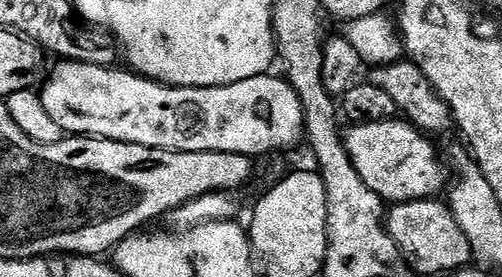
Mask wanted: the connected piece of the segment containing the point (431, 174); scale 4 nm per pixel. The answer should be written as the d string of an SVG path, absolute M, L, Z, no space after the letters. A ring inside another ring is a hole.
M392 120L381 124L352 125L351 131L345 134L345 149L351 159L357 176L368 186L384 203L398 204L401 202L419 202L423 198L434 199L439 189L443 186L443 166L439 163L439 154L430 137L422 130L415 129L406 120Z

